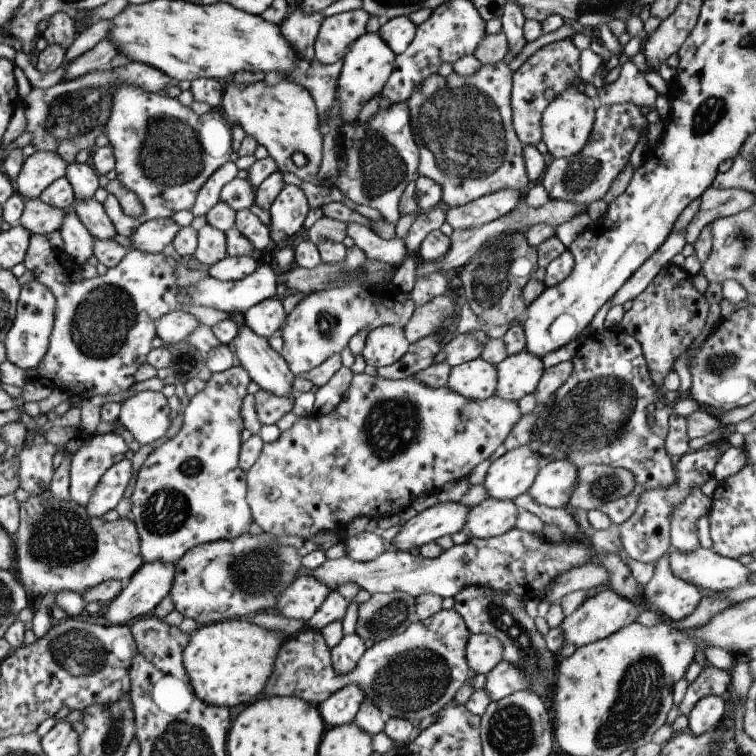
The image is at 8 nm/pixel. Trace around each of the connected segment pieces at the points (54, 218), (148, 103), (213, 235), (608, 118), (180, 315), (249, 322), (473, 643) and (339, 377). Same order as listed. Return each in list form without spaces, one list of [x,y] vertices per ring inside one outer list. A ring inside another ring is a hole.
[[[27,199],[19,216],[19,225],[31,235],[46,235],[57,231],[63,216],[65,216],[64,210],[43,204],[38,199]]]
[[[123,80],[115,86],[115,92],[110,95],[109,102],[111,102],[111,114],[107,116],[107,122],[105,122],[105,126],[103,126],[103,134],[107,140],[108,145],[111,146],[111,152],[114,158],[114,170],[117,181],[128,191],[133,192],[140,201],[141,207],[144,212],[140,214],[137,218],[125,215],[115,196],[108,195],[105,198],[105,202],[102,203],[103,211],[107,216],[109,222],[113,226],[115,233],[121,236],[125,236],[125,238],[129,238],[131,236],[133,230],[143,224],[143,222],[152,220],[152,219],[163,219],[164,217],[171,217],[175,212],[179,212],[181,210],[191,211],[191,208],[194,204],[195,196],[199,191],[199,188],[205,183],[205,180],[220,168],[225,162],[229,161],[229,156],[232,154],[231,150],[231,128],[229,124],[226,122],[224,118],[222,118],[221,114],[217,114],[215,112],[207,112],[203,114],[203,116],[197,116],[191,108],[183,106],[183,104],[179,104],[179,100],[177,98],[172,98],[167,96],[166,89],[159,90],[159,92],[143,92],[141,88],[137,88],[137,86],[131,86],[131,84],[125,84]]]
[[[205,224],[196,231],[196,248],[192,256],[209,267],[228,256],[226,248],[225,234]]]
[[[611,104],[611,106],[597,105],[594,122],[583,149],[571,157],[554,159],[543,172],[540,184],[545,188],[550,200],[563,200],[585,204],[603,199],[609,190],[613,178],[625,168],[630,154],[639,140],[643,128],[646,130],[647,148],[652,149],[659,143],[665,122],[658,120],[648,124],[641,115],[641,106],[635,104]]]
[[[176,309],[159,318],[155,325],[155,335],[163,342],[164,346],[171,346],[185,341],[195,328],[199,328],[197,318]]]
[[[269,298],[251,306],[243,316],[243,324],[257,336],[269,339],[277,335],[284,324],[286,313],[280,298]]]
[[[470,634],[465,644],[465,662],[470,672],[487,674],[501,661],[501,644],[489,634]]]
[[[341,367],[329,381],[315,392],[312,413],[321,416],[328,414],[347,394],[349,380],[351,380],[350,368]]]

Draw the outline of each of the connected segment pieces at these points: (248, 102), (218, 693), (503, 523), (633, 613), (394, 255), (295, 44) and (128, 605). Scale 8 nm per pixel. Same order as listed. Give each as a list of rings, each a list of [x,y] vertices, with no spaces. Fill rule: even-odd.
[[[228,81],[225,85],[222,96],[222,108],[225,115],[229,116],[229,118],[235,118],[234,123],[241,127],[245,135],[251,136],[255,140],[256,145],[261,145],[265,148],[268,157],[275,162],[277,171],[291,173],[302,182],[314,182],[322,158],[323,133],[321,132],[319,122],[317,122],[318,113],[309,92],[304,87],[290,81],[280,81],[275,86],[265,86],[263,81],[245,84],[245,86],[235,86],[231,81]],[[293,152],[301,152],[303,154],[307,161],[305,166],[297,168],[291,162],[291,154]]]
[[[248,618],[221,620],[206,626],[197,626],[191,632],[187,646],[183,648],[183,654],[181,654],[181,664],[193,688],[193,694],[209,706],[225,706],[230,709],[239,704],[250,704],[255,700],[255,696],[262,692],[273,669],[273,660],[277,656],[277,650],[287,638],[288,636],[283,633],[279,636],[277,632],[255,626]]]
[[[487,498],[469,508],[461,531],[467,539],[485,540],[485,538],[499,536],[513,529],[517,512],[518,509],[512,500]]]
[[[605,588],[605,590],[598,592],[595,596],[587,598],[569,616],[564,616],[557,627],[559,627],[562,633],[563,643],[571,644],[577,648],[606,638],[609,634],[619,630],[619,628],[632,624],[646,607],[643,600],[637,604],[631,602],[631,600],[627,602],[627,598],[621,598],[615,592]]]
[[[347,222],[346,236],[363,254],[364,260],[377,260],[397,268],[407,257],[404,240],[397,238],[381,239],[369,228],[353,222]]]
[[[295,1],[290,14],[278,25],[291,50],[295,50],[295,54],[305,63],[314,60],[313,46],[323,19],[321,11],[303,12]]]
[[[165,562],[143,563],[128,581],[123,583],[123,588],[117,597],[103,608],[101,613],[109,626],[129,625],[133,619],[151,614],[155,606],[169,595],[169,588],[173,582],[173,566]]]

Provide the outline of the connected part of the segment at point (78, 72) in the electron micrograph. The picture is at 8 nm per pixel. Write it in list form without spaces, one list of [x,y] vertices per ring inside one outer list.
[[[105,38],[97,42],[91,50],[87,50],[87,52],[69,62],[65,66],[62,81],[69,81],[84,76],[86,73],[104,69],[117,54],[117,48]]]

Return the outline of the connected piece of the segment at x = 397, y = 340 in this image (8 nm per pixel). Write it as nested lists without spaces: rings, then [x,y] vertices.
[[[384,325],[367,333],[360,355],[365,365],[377,369],[394,364],[407,352],[408,347],[403,328]]]

